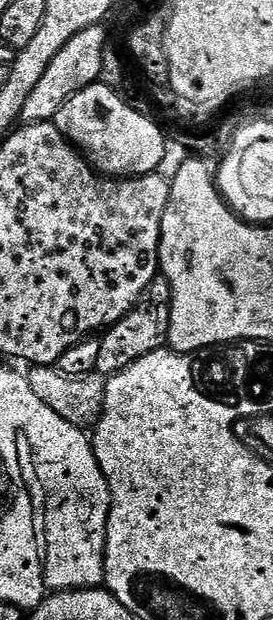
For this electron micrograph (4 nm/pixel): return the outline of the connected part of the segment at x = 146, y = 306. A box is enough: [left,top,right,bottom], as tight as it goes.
[96,275,173,375]

